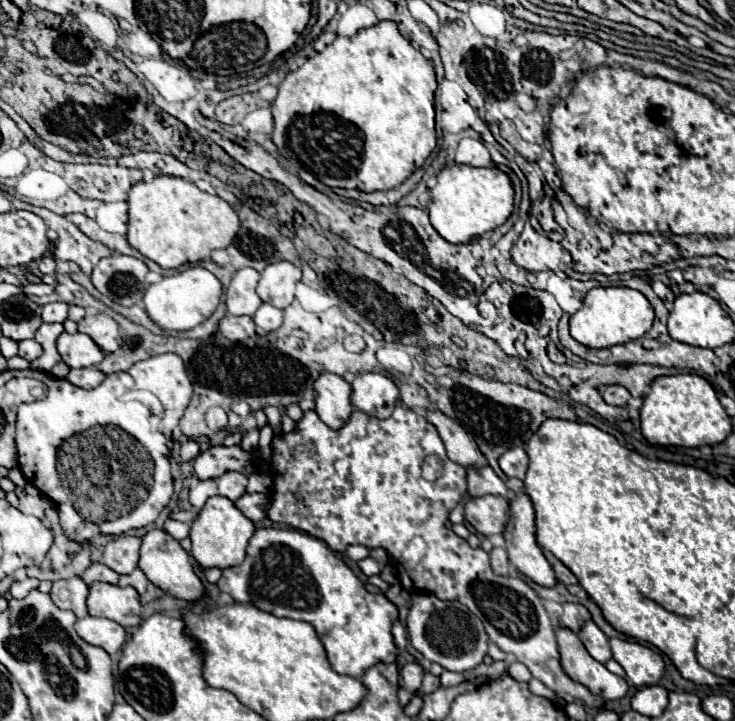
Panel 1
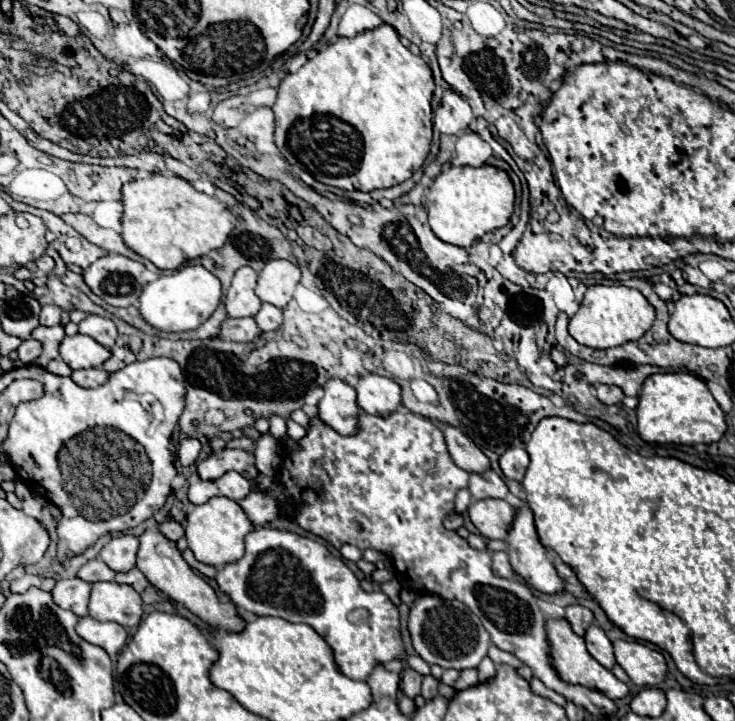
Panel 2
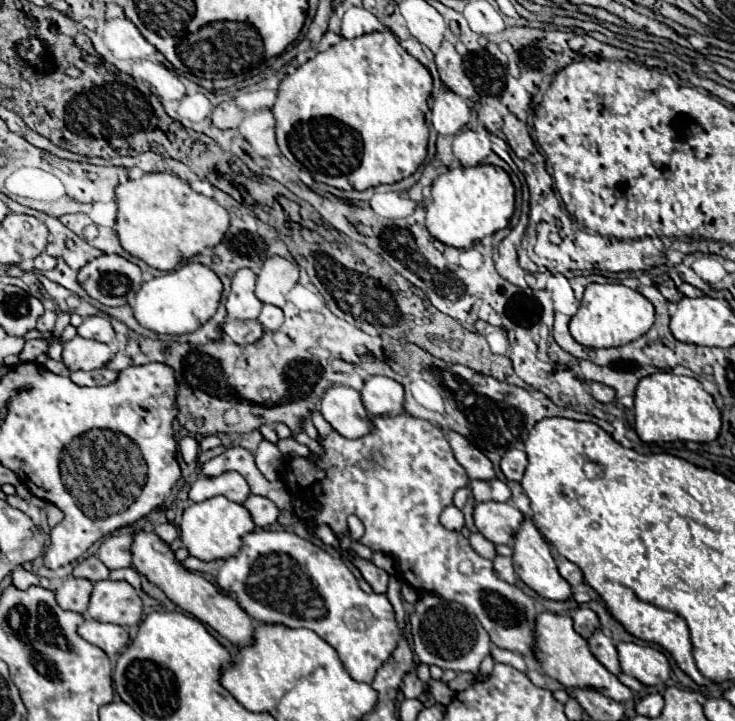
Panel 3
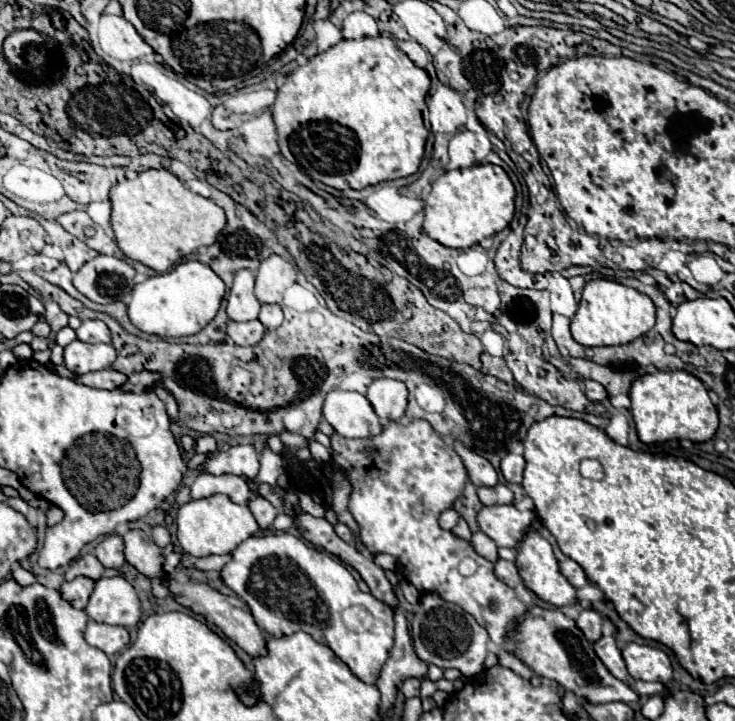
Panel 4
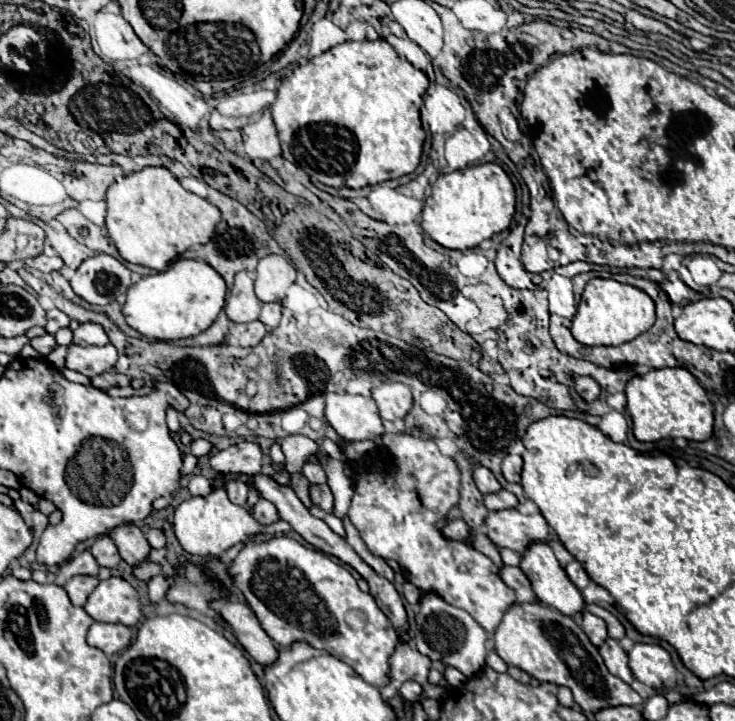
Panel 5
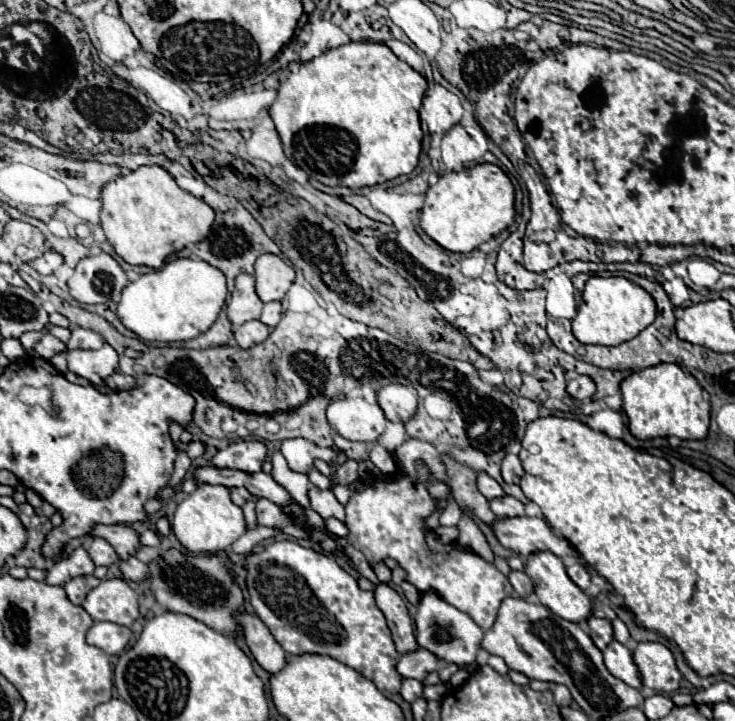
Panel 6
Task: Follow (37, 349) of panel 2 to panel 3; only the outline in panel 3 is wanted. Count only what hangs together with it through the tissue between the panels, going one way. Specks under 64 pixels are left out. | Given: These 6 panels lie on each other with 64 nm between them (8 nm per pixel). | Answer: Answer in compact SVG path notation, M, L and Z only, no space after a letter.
M28 340L24 344L24 348L22 348L22 352L20 352L18 358L22 362L36 362L36 358L46 352L46 348L48 348L48 342L46 340Z

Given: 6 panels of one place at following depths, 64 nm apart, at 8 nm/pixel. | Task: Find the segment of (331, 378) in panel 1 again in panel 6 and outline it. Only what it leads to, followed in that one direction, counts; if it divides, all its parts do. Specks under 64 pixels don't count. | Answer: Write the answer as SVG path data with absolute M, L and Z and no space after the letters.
M332 398L326 410L326 418L340 436L344 436L346 440L358 440L358 442L376 442L386 426L386 418L380 406L368 404L364 398Z

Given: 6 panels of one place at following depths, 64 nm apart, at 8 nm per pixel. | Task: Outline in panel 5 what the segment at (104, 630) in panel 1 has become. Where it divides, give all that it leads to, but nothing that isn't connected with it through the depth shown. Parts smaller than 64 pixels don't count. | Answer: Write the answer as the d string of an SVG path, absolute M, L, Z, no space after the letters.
M94 622L86 636L88 644L100 648L106 656L122 652L130 644L130 638L132 638L130 628L122 624L100 624L100 622Z

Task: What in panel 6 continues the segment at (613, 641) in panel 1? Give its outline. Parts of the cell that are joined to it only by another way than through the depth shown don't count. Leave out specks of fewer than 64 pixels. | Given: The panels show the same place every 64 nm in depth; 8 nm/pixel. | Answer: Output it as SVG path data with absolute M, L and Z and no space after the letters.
M640 642L632 652L642 684L656 692L676 692L682 674L676 668L672 652L658 642Z

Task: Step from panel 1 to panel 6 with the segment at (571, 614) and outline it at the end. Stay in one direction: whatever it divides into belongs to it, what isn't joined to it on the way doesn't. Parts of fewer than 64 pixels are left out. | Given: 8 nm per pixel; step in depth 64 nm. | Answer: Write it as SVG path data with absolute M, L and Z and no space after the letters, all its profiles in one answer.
M590 616L590 618L588 618L588 626L590 626L590 638L594 640L594 644L596 644L600 650L604 650L606 644L614 638L614 636L612 636L612 624L610 624L610 620Z

